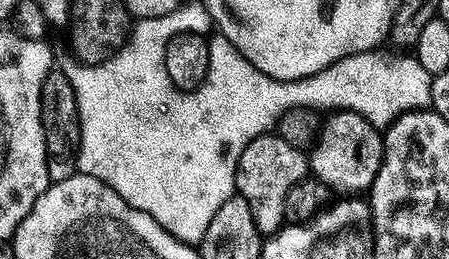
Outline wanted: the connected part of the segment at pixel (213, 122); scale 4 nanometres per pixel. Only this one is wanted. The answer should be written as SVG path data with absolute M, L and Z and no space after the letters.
M141 18L131 28L130 36L127 37L125 45L113 57L110 57L100 65L83 65L77 60L70 59L70 62L63 67L62 73L70 80L70 85L74 88L74 101L78 104L76 117L82 120L80 140L76 150L77 172L94 176L101 183L108 183L108 187L112 187L112 191L116 191L116 195L120 195L120 199L124 199L128 204L134 205L136 211L144 211L144 215L152 215L152 219L156 219L156 223L160 223L160 227L164 227L164 231L168 231L175 239L180 241L187 243L201 242L202 236L208 231L208 223L212 223L212 215L216 215L216 211L220 211L220 207L224 207L224 203L229 197L235 196L238 164L240 163L240 155L244 155L244 147L248 147L248 143L252 143L252 139L269 134L291 109L312 109L317 111L347 109L348 112L355 113L358 117L363 117L370 125L389 127L403 113L422 111L431 104L430 82L432 75L428 71L424 71L424 67L420 67L417 57L413 55L385 57L382 51L354 53L350 57L341 57L340 60L332 62L331 65L324 67L319 73L314 73L310 77L295 77L292 81L283 81L281 77L272 77L269 73L260 71L227 37L221 35L214 35L214 37L211 36L209 38L210 66L206 72L205 82L193 91L183 91L175 87L166 70L166 46L172 33L171 30L162 29L162 25L164 25L163 18Z

